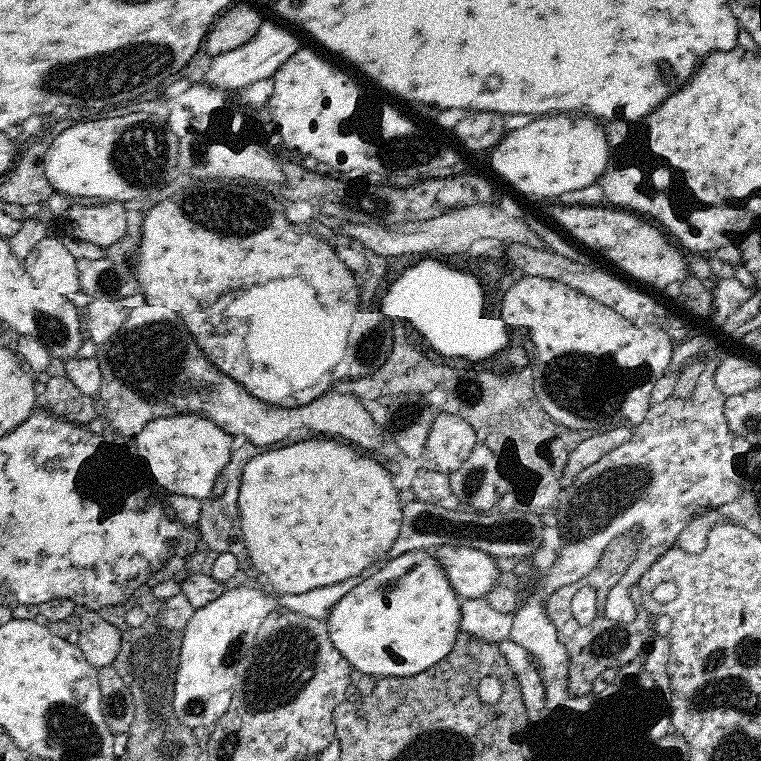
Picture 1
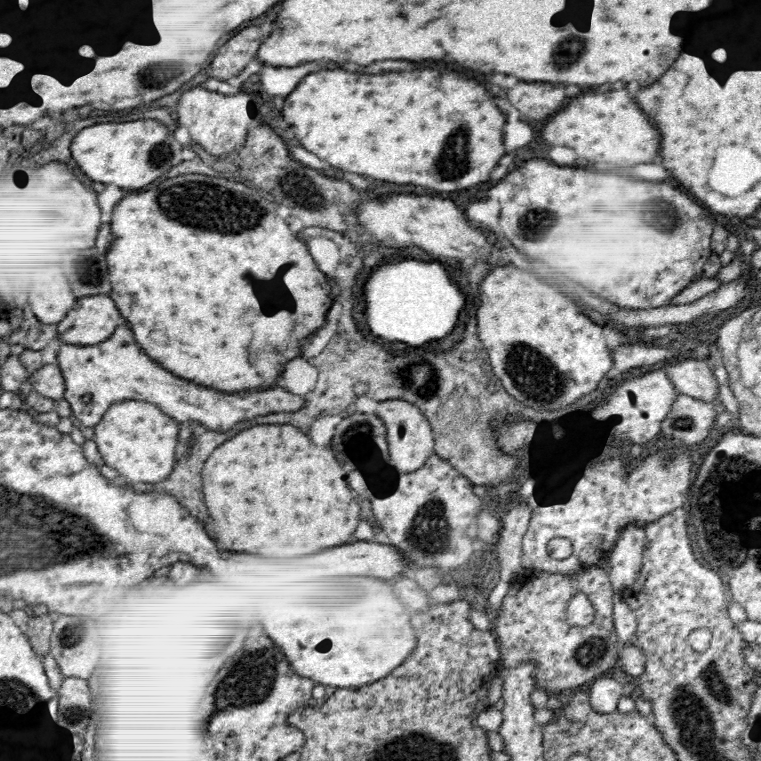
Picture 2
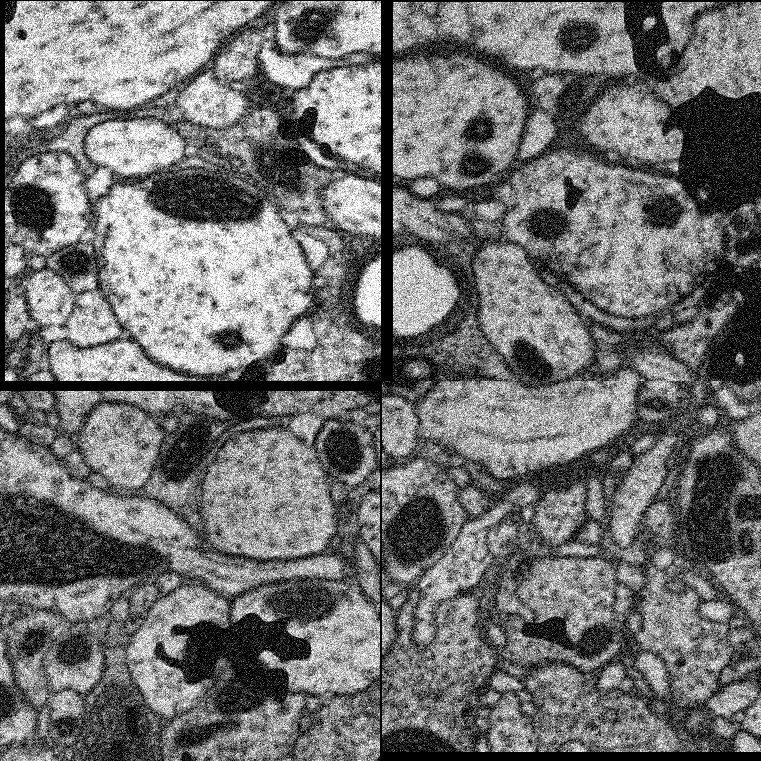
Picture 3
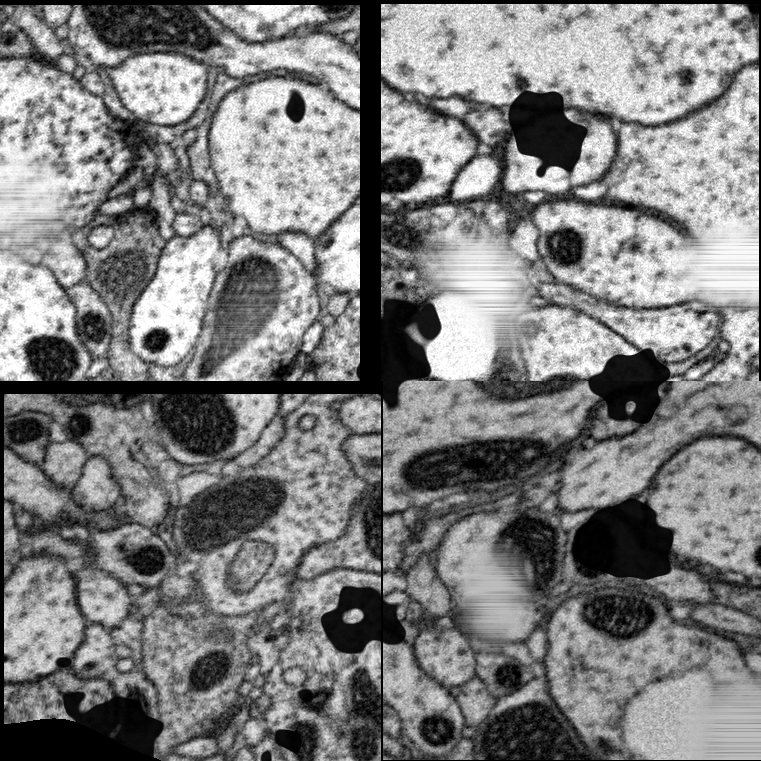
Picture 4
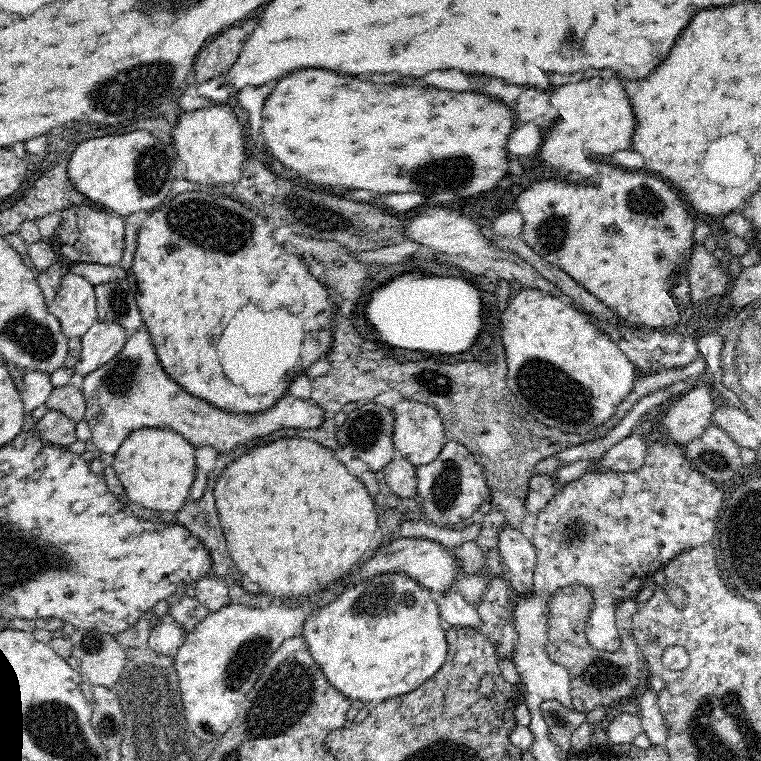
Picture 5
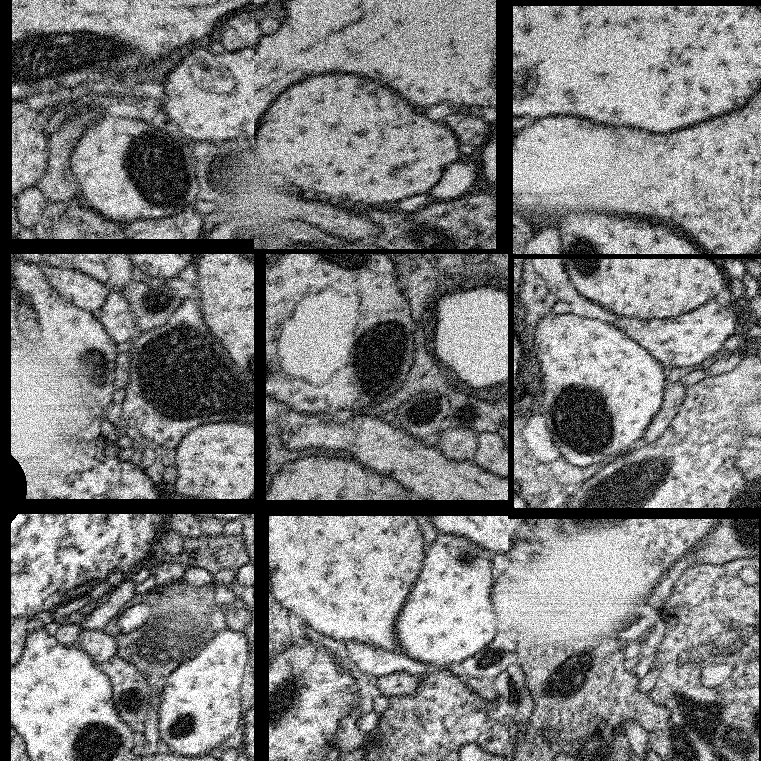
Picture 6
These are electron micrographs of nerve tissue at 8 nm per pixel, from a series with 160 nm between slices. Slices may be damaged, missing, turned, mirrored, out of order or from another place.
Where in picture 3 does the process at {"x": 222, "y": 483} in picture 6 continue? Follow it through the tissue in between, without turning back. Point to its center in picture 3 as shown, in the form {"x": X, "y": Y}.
{"x": 118, "y": 441}

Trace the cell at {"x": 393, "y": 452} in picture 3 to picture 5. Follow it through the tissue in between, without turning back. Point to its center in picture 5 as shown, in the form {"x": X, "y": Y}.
{"x": 419, "y": 434}

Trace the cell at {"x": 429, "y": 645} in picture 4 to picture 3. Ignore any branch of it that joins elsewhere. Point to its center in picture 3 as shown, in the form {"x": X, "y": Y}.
{"x": 51, "y": 300}

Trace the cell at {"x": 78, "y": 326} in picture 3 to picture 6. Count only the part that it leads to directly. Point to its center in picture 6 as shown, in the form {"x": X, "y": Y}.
{"x": 117, "y": 317}

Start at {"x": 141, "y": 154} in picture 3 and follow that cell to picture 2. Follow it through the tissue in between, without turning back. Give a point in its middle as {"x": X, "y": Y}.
{"x": 132, "y": 155}

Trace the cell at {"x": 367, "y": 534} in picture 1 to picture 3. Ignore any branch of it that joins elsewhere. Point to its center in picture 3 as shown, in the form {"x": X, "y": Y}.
{"x": 265, "y": 497}

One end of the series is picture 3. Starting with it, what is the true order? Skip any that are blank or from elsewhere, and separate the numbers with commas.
3, 2, 5, 1, 4, 6

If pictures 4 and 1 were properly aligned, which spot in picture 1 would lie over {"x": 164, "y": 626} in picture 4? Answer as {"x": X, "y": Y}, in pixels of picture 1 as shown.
{"x": 559, "y": 607}

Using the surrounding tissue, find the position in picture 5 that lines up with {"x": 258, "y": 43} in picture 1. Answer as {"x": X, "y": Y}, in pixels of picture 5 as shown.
{"x": 240, "y": 67}

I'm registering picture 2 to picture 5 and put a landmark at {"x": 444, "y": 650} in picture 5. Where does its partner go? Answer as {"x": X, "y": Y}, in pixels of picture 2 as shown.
{"x": 426, "y": 644}

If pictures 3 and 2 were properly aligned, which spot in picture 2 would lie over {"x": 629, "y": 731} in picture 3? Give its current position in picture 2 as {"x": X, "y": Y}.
{"x": 628, "y": 740}

